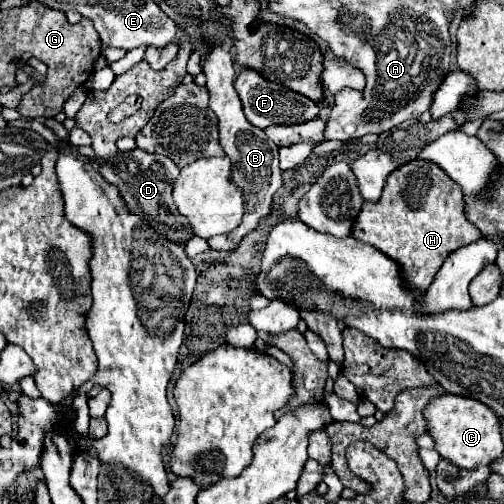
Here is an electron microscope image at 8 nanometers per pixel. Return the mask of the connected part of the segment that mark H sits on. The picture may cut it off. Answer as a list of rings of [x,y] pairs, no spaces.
[[[424,159],[400,165],[386,177],[380,199],[364,201],[352,235],[362,243],[378,247],[384,255],[400,263],[406,283],[420,291],[426,291],[426,287],[432,285],[444,259],[452,251],[482,237],[480,229],[476,229],[474,223],[468,223],[460,185],[456,185],[442,167]]]

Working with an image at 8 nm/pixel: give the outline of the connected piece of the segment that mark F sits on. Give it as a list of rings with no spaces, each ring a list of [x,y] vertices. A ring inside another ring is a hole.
[[[244,69],[236,81],[234,81],[234,87],[242,99],[242,105],[244,105],[244,115],[246,119],[254,125],[254,127],[260,127],[260,129],[266,129],[270,125],[300,125],[300,123],[306,123],[306,121],[312,121],[312,119],[318,119],[318,113],[320,113],[320,105],[314,103],[312,99],[300,95],[300,93],[294,93],[290,89],[286,89],[284,85],[276,85],[276,83],[270,83],[266,81],[262,75],[258,75],[256,71],[248,71]]]

